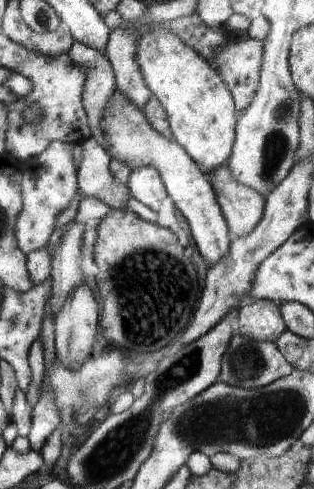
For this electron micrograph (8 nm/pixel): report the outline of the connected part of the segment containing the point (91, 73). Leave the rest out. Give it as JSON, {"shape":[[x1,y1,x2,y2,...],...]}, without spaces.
{"shape":[[72,43,67,57,73,65,85,69,80,95,81,105,87,118,90,137,93,137,103,150,105,137,99,123,101,123,105,105,107,101,111,101,111,95,115,93,116,87,111,65,107,61,106,53,99,49,91,49,83,43]]}

